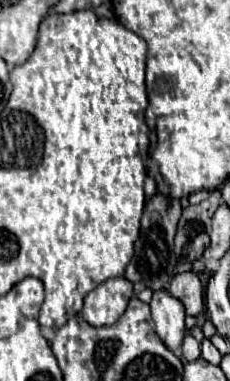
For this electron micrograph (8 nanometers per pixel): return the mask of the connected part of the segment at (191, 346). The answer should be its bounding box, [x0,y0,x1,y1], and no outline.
[181,335,199,361]

